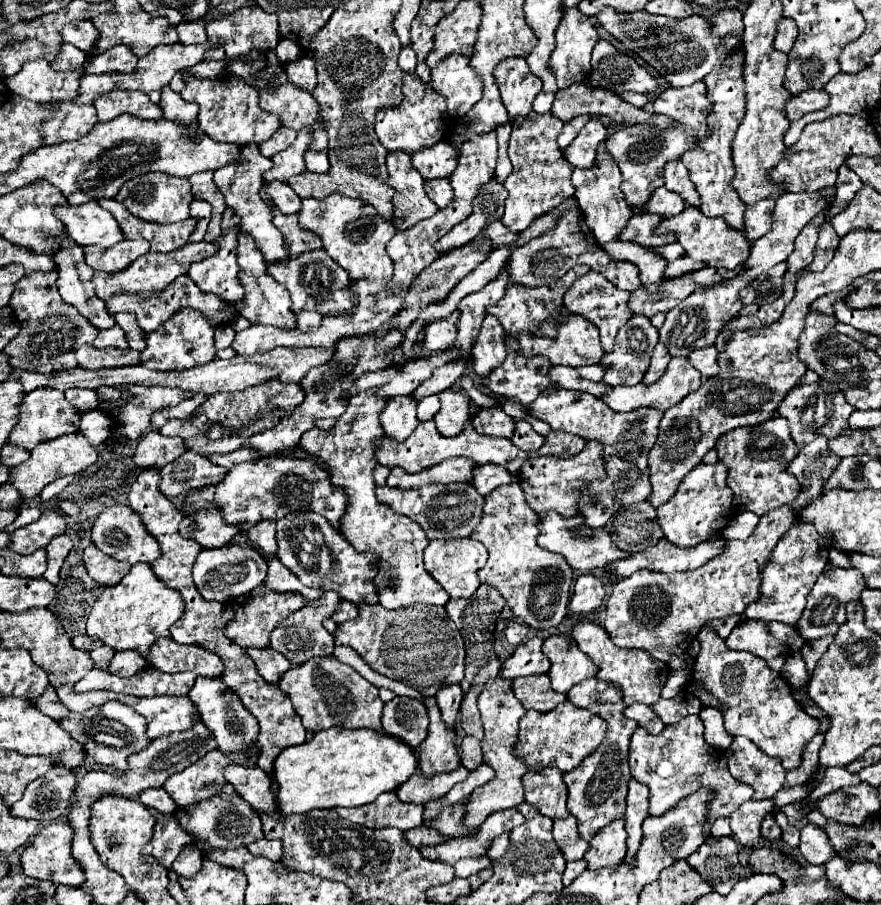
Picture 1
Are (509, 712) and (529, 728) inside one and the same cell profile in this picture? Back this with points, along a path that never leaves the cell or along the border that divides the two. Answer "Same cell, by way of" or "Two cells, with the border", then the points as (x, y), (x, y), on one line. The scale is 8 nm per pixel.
Two cells, with the border (527, 711), (519, 723), (514, 752), (525, 763), (529, 771)

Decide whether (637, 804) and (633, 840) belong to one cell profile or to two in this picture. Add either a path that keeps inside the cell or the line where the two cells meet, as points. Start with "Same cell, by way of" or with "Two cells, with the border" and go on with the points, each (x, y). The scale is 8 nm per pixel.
Same cell, by way of (636, 822)

